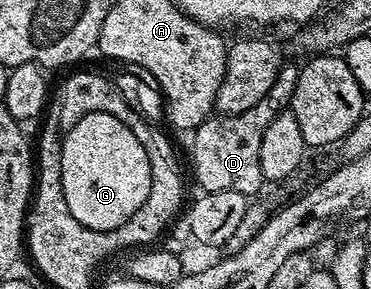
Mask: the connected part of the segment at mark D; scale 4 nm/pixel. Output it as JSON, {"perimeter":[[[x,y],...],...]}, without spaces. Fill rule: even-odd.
{"perimeter":[[[285,62],[278,77],[274,77],[274,85],[270,85],[270,93],[266,93],[258,105],[237,115],[213,114],[212,118],[191,132],[192,171],[196,174],[196,183],[201,192],[233,191],[252,197],[260,186],[265,186],[262,165],[258,161],[262,133],[266,133],[266,125],[270,125],[270,121],[274,121],[274,117],[291,104],[294,85],[298,85],[299,76],[300,67]]]}

